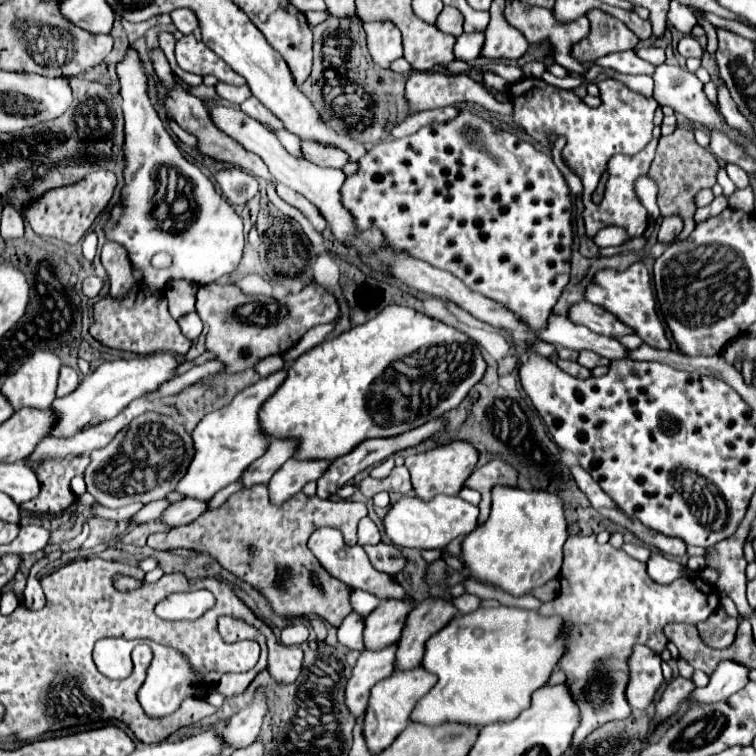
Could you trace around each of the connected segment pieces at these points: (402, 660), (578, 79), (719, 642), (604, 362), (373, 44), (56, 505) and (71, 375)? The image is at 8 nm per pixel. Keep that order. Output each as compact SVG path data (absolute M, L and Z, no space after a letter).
M425 598L417 604L417 608L409 614L403 634L399 638L397 650L397 670L417 668L423 660L425 642L439 632L453 616L457 616L457 608L451 598Z
M545 71L541 77L546 83L556 86L562 89L573 90L581 86L584 82L584 76L581 75L568 75L564 78L558 78L552 75L550 72Z
M723 608L715 610L707 620L697 624L701 640L711 646L711 648L727 648L735 640L735 630L737 630L739 620L731 618L725 614Z
M583 350L583 352L579 352L579 360L577 360L581 366L585 366L585 368L595 368L595 366L609 366L609 360L607 358L603 358L603 356L599 356L599 354L595 354L595 352L589 352L589 350Z
M367 22L367 46L371 58L383 68L389 68L395 58L403 56L401 32L389 22Z
M65 456L43 460L37 468L37 480L41 492L37 498L21 504L21 510L33 514L61 514L77 504L75 494L69 488L69 480L83 474L89 465L89 456Z
M63 366L61 368L61 374L59 374L59 386L57 386L57 398L61 396L67 396L69 392L73 392L79 384L79 376L73 368L69 366Z

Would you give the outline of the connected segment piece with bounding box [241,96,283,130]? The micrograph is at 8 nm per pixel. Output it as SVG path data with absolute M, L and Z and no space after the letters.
M251 96L249 100L245 100L243 104L241 104L241 110L245 112L245 114L249 114L249 116L253 116L255 120L259 120L265 128L269 128L269 130L281 130L283 128L283 124L267 110L267 108L263 108L263 104L259 104L259 100L255 100L255 96Z

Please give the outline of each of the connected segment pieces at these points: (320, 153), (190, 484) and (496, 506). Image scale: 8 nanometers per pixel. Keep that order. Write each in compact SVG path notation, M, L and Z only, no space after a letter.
M301 142L301 150L303 150L303 156L317 166L343 168L343 164L347 164L347 154L337 148L327 148L315 142L307 142L307 144Z
M287 368L273 372L267 378L261 378L251 388L245 388L243 392L239 392L227 408L207 414L197 424L197 428L193 430L195 458L187 474L179 482L177 492L199 500L209 500L217 490L239 480L243 470L247 470L259 456L263 456L269 444L269 436L263 432L259 424L259 408L267 398L273 396L273 392L277 392L279 384L283 384L285 378L287 378Z
M495 486L491 490L491 514L487 522L469 534L463 542L463 560L471 576L489 580L501 586L513 596L523 596L529 590L543 586L547 580L555 578L563 562L563 544L567 540L567 520L563 510L563 500L551 492L543 490L523 490L517 486Z

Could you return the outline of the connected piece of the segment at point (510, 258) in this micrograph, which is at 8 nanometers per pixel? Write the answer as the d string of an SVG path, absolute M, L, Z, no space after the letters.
M461 110L453 120L449 122L433 122L429 126L423 126L421 130L417 130L411 136L399 138L399 140L383 140L379 144L375 144L373 148L369 148L369 152L357 160L357 172L347 176L347 180L343 182L341 188L341 204L351 212L355 228L357 230L369 230L369 228L379 228L381 234L385 236L389 248L393 250L393 254L409 254L413 258L425 260L435 268L447 270L453 276L457 276L459 280L463 280L473 292L479 292L491 300L497 300L501 304L507 304L507 308L511 308L515 314L519 314L523 320L527 320L527 324L533 330L539 330L547 324L547 316L551 314L557 298L561 296L563 288L569 282L569 270L571 270L571 252L573 252L573 200L571 200L571 190L569 184L563 176L563 172L557 168L557 164L553 162L551 154L545 150L535 148L531 142L523 140L521 136L501 130L497 126L493 126L489 120L481 118L475 112L469 110Z

